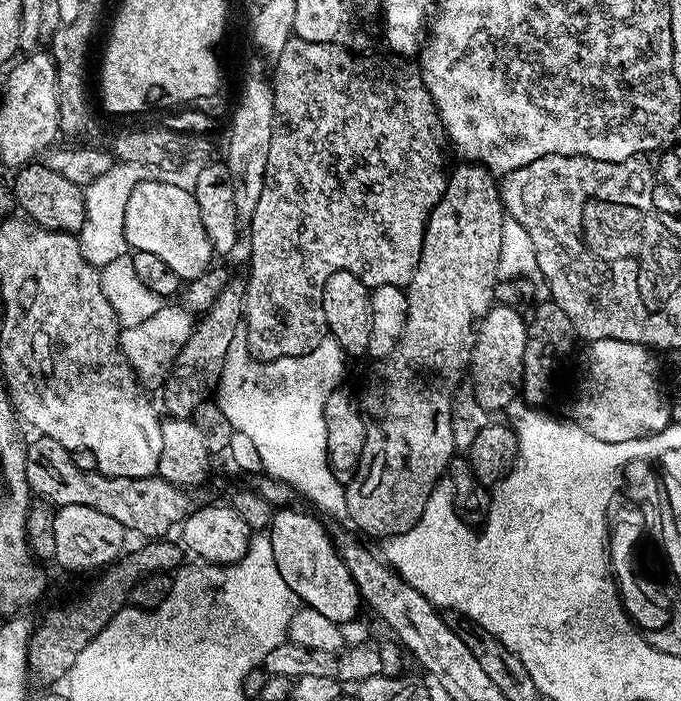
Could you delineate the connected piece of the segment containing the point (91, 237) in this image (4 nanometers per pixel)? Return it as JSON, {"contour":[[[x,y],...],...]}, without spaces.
{"contour":[[[116,162],[112,167],[85,187],[86,222],[77,235],[80,253],[96,269],[102,269],[116,258],[127,255],[129,251],[125,238],[126,205],[133,193],[134,186],[144,181],[157,179],[162,172],[158,165]]]}

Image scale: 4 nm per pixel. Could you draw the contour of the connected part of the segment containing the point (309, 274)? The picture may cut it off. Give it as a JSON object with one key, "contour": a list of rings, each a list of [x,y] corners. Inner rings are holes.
{"contour":[[[295,36],[290,37],[284,46],[284,50],[276,56],[278,62],[278,78],[274,82],[273,92],[275,94],[273,130],[271,131],[270,154],[267,155],[265,182],[262,187],[262,196],[255,207],[254,216],[250,223],[252,230],[252,273],[246,276],[246,287],[244,289],[244,318],[243,321],[248,325],[248,340],[252,351],[263,361],[279,360],[281,356],[305,356],[308,352],[313,352],[319,344],[329,335],[328,323],[326,322],[326,314],[322,310],[322,290],[326,286],[326,278],[330,278],[330,274],[335,272],[354,272],[360,275],[364,285],[370,289],[377,288],[383,284],[390,286],[398,286],[407,289],[408,283],[414,278],[414,270],[418,270],[418,258],[422,254],[422,242],[424,241],[424,231],[426,230],[426,222],[430,218],[430,214],[434,210],[434,206],[442,198],[442,194],[448,188],[448,176],[444,172],[444,144],[446,148],[446,129],[443,121],[440,120],[439,110],[434,104],[434,98],[429,92],[429,88],[424,80],[423,71],[417,63],[406,59],[405,57],[390,55],[378,56],[376,58],[353,52],[351,49],[339,47],[336,44],[308,42],[306,39],[298,39]]]}

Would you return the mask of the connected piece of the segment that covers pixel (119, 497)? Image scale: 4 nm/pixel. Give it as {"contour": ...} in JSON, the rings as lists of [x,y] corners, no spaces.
{"contour":[[[37,435],[36,441],[28,444],[28,457],[26,458],[26,482],[33,497],[47,500],[53,506],[90,506],[94,510],[102,510],[102,514],[110,514],[114,522],[118,522],[129,533],[137,532],[140,538],[164,538],[169,535],[172,527],[183,525],[184,520],[195,512],[198,504],[192,501],[191,491],[174,486],[162,477],[154,475],[146,478],[118,478],[105,476],[103,472],[83,472],[74,466],[71,451],[62,446],[62,442],[54,442],[54,438]]]}

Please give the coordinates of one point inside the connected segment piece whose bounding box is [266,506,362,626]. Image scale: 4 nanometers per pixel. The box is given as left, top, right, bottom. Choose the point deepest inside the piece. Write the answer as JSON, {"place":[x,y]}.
{"place":[306,557]}

